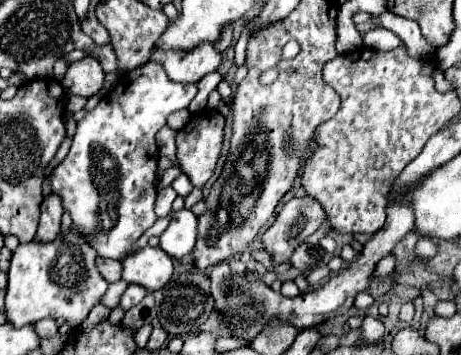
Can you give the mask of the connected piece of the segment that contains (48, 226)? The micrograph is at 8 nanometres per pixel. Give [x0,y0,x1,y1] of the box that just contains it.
[33,194,63,242]

